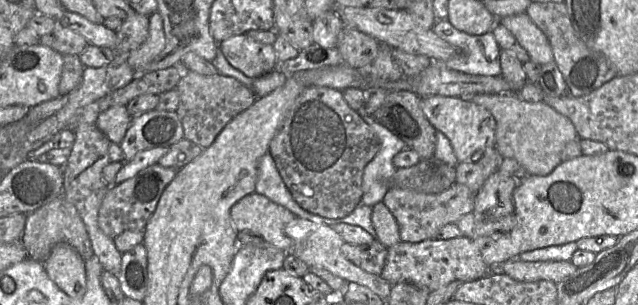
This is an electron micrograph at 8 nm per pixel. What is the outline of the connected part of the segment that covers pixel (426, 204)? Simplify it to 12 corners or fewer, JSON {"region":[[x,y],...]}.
{"region":[[454,183],[438,194],[390,188],[382,203],[400,239],[418,243],[473,212]]}

